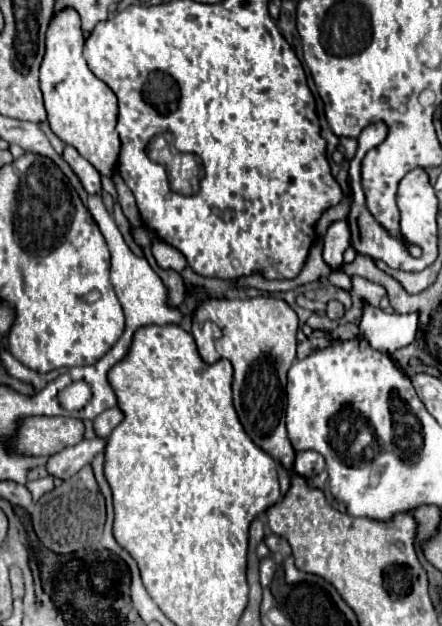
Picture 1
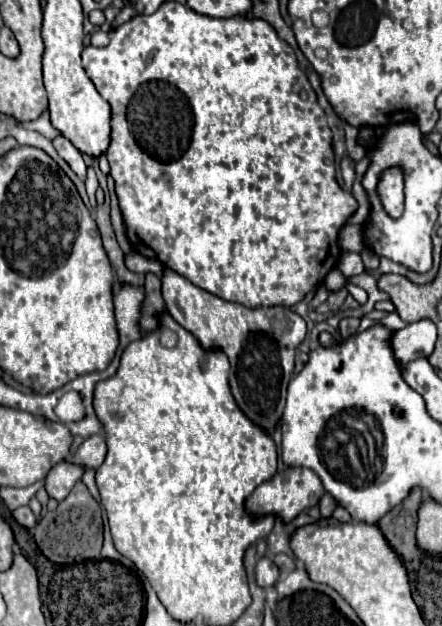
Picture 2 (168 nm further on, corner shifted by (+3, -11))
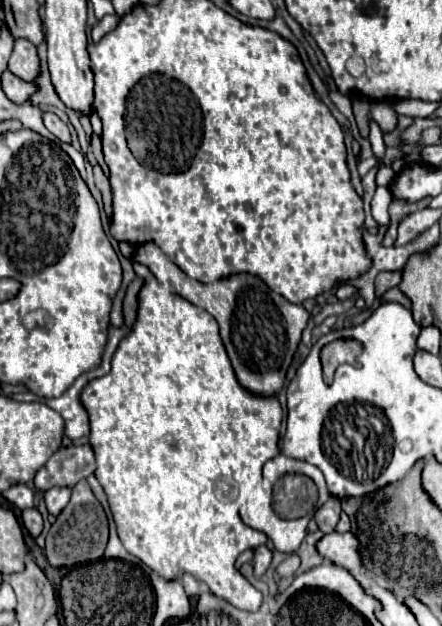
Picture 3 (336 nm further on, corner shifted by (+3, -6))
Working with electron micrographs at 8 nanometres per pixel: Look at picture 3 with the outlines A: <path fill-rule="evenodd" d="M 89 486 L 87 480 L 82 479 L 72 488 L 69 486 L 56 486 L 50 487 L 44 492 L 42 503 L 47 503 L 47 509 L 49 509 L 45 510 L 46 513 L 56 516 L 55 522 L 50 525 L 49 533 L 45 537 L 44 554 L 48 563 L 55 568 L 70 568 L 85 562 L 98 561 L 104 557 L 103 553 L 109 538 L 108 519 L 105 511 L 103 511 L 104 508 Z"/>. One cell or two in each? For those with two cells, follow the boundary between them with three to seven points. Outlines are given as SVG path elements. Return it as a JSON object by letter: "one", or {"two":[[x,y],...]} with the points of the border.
{"A":{"two":[[72,488],[69,500],[59,513],[55,515]]}}

